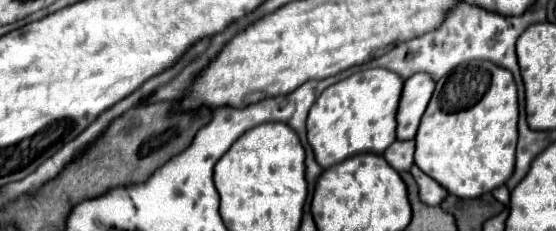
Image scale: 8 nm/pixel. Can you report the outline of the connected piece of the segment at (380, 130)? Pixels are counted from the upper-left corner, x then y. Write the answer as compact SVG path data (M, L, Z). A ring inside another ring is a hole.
M378 67L378 69L356 71L350 77L324 89L324 93L316 99L316 103L312 105L312 109L308 113L308 143L314 151L320 167L328 169L356 153L382 153L384 147L388 147L388 143L396 141L396 117L394 115L398 109L402 85L404 85L404 81L400 77L392 75L392 71L388 71L388 69Z

